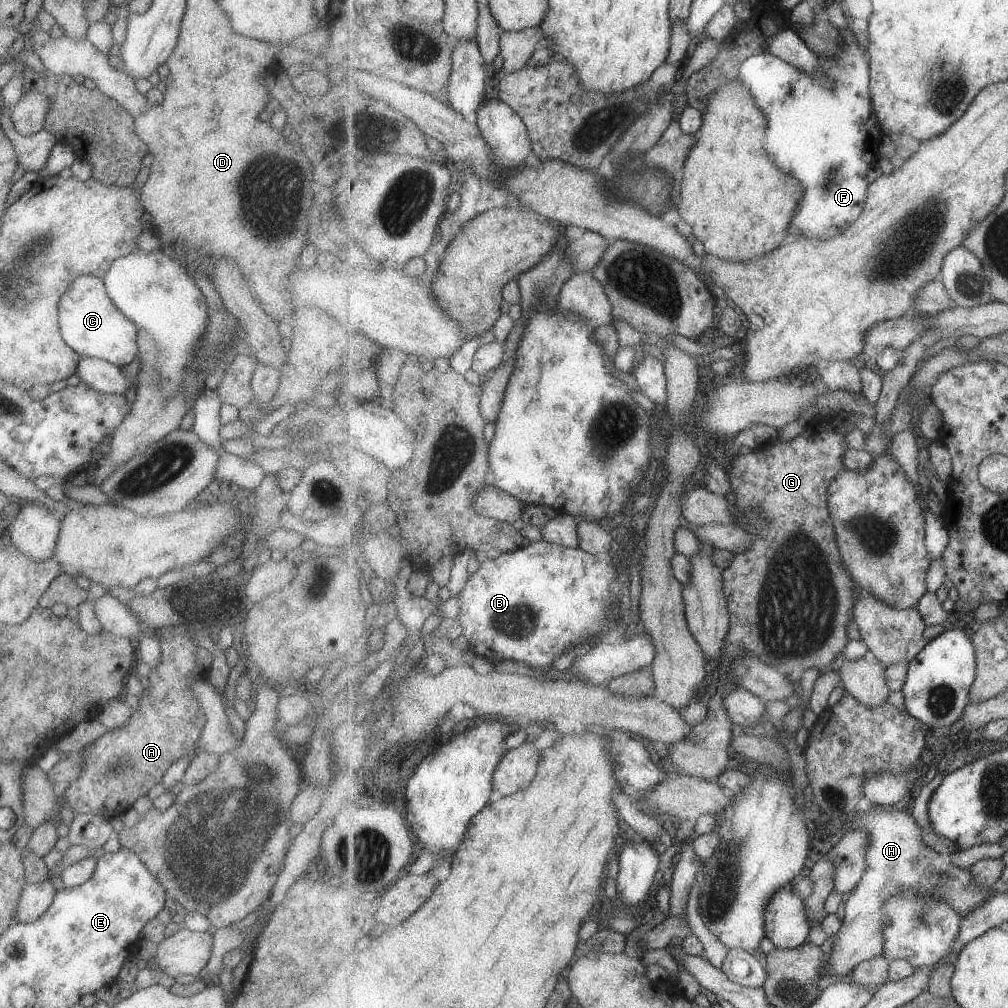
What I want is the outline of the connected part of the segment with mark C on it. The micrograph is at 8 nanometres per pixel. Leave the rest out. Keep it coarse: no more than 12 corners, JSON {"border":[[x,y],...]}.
{"border":[[81,275],[60,298],[62,339],[81,358],[132,363],[138,328]]}

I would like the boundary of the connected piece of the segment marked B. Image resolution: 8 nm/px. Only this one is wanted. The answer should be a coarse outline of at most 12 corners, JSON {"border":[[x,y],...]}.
{"border":[[528,543],[461,593],[471,652],[552,666],[626,627],[618,565]]}

